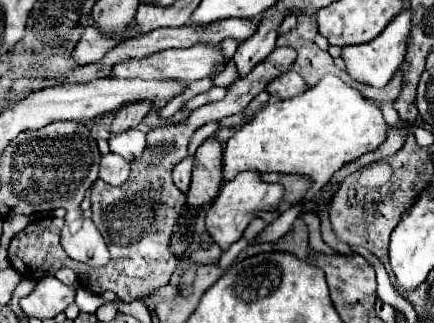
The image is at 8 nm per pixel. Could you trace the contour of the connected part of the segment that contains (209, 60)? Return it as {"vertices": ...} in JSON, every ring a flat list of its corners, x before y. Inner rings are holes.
{"vertices":[[193,46,193,48,167,48,159,50,155,54,149,54,145,58,127,58,123,62,117,62,107,78,119,78,119,80,157,80,157,78,181,78,185,82,195,82,205,78,219,62,227,62,215,46]]}

